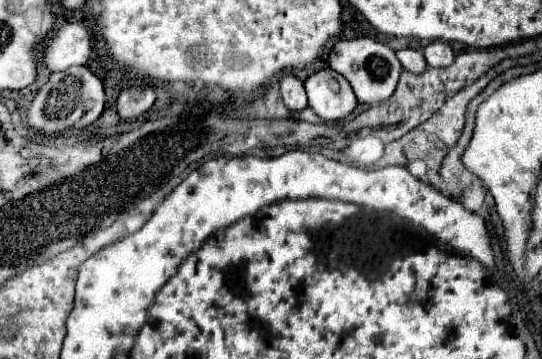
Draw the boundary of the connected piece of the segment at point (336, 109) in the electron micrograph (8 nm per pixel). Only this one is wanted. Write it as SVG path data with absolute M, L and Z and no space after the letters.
M331 68L319 70L317 74L309 76L305 82L305 90L309 106L323 122L341 122L359 104L347 80Z

